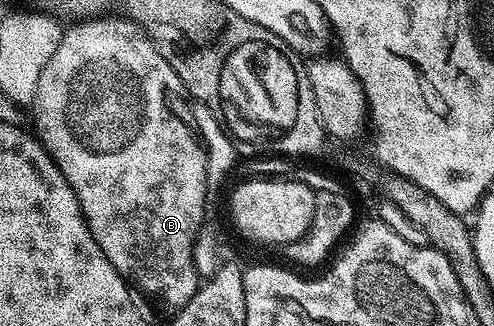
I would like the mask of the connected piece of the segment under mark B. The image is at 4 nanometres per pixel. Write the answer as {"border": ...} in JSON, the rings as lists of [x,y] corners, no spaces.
{"border":[[[103,16],[91,18],[85,22],[75,22],[63,33],[60,48],[56,48],[56,52],[52,52],[52,60],[48,60],[48,64],[44,64],[44,72],[40,72],[40,80],[36,84],[32,103],[32,111],[34,110],[32,130],[74,190],[82,209],[82,215],[86,218],[86,223],[96,244],[100,244],[104,256],[108,256],[108,260],[114,265],[116,272],[120,272],[131,287],[139,286],[144,293],[151,294],[152,297],[159,298],[162,302],[167,302],[171,308],[177,308],[188,304],[188,300],[192,300],[192,296],[198,291],[200,285],[200,275],[194,266],[194,241],[198,239],[199,233],[203,229],[202,217],[206,214],[206,193],[208,193],[206,151],[188,122],[188,127],[186,127],[185,120],[170,107],[170,94],[181,95],[183,93],[182,81],[180,76],[176,76],[172,64],[168,64],[168,60],[164,60],[164,56],[160,56],[160,52],[154,47],[154,41],[147,36],[145,30],[137,22],[126,16],[114,17]]]}

